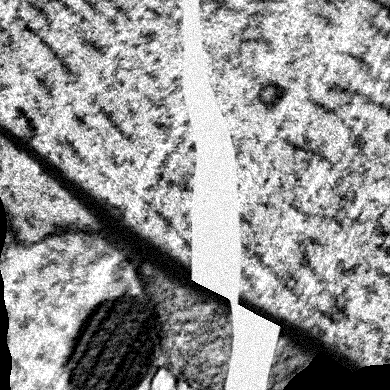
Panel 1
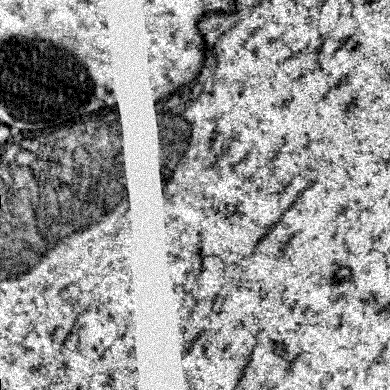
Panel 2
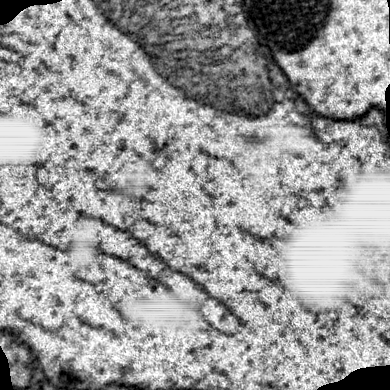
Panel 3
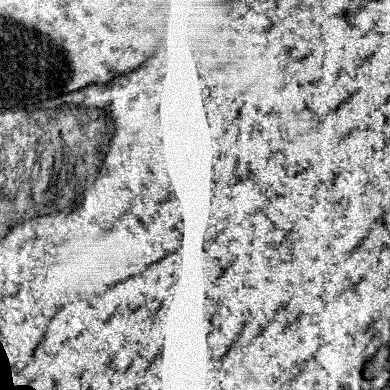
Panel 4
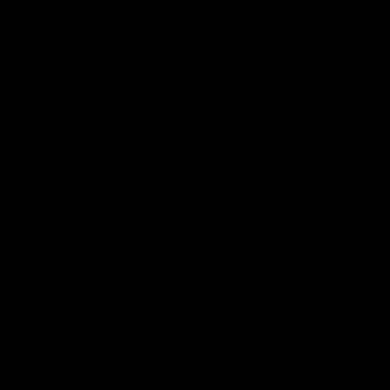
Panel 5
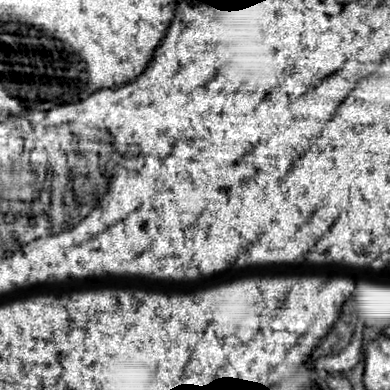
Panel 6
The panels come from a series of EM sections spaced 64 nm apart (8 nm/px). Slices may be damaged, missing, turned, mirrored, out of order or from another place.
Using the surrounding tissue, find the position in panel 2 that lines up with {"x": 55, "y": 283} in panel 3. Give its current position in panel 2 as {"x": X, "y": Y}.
{"x": 309, "y": 368}

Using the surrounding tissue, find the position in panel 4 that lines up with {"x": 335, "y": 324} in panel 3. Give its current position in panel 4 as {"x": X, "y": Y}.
{"x": 384, "y": 97}

